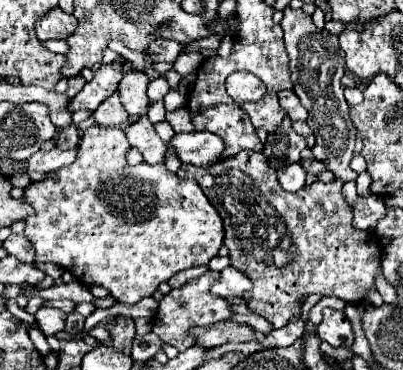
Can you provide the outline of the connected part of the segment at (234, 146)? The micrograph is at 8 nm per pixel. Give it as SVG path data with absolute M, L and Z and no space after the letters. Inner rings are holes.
M217 104L201 114L193 114L193 124L197 130L207 130L223 138L227 144L223 158L229 158L241 150L263 150L249 116L239 106Z

